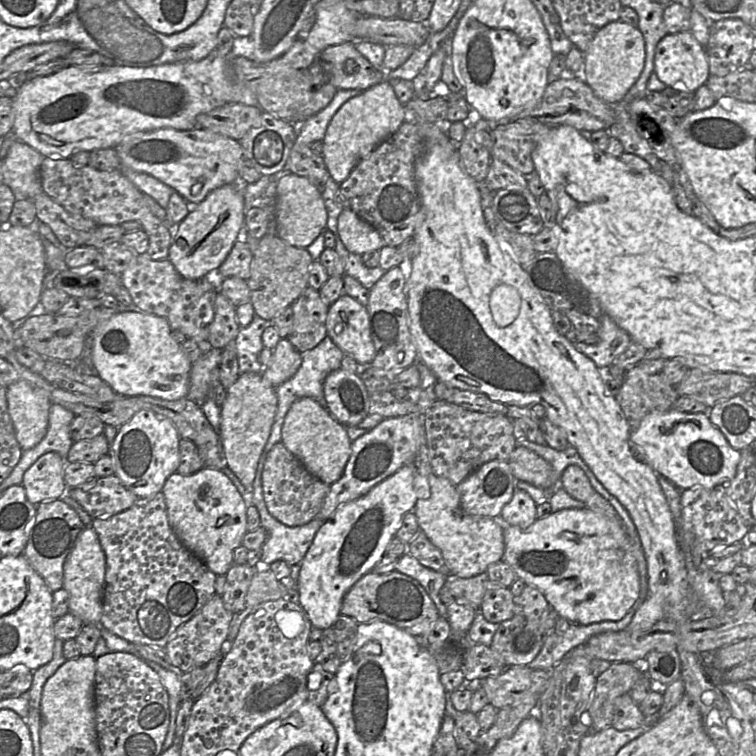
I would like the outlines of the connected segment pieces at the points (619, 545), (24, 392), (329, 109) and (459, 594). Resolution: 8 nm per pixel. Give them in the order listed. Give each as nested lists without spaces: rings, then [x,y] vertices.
[[[587,507],[562,509],[557,512],[551,512],[549,515],[537,518],[527,529],[520,529],[511,526],[500,518],[500,524],[504,536],[504,553],[502,560],[506,562],[515,572],[517,578],[523,580],[525,584],[536,587],[545,597],[546,601],[555,609],[560,617],[566,618],[569,623],[578,623],[588,625],[607,620],[622,619],[631,606],[634,605],[639,596],[639,576],[637,564],[632,553],[629,552],[629,538],[625,533],[622,524],[619,521],[610,521],[608,518],[599,515]]]
[[[26,381],[7,387],[8,409],[14,424],[17,441],[23,451],[36,446],[46,435],[50,394]]]
[[[358,89],[338,90],[333,100],[317,114],[297,125],[298,136],[296,142],[311,145],[315,141],[323,141],[327,128],[341,106],[349,99],[358,96],[362,91]]]
[[[486,572],[470,578],[449,574],[446,576],[445,585],[455,600],[479,610],[483,600],[485,583],[488,580]]]

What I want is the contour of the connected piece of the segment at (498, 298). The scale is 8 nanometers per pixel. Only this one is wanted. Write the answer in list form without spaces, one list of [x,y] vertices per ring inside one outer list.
[[[507,284],[496,286],[489,298],[490,311],[499,327],[511,324],[520,312],[521,298],[518,291]]]

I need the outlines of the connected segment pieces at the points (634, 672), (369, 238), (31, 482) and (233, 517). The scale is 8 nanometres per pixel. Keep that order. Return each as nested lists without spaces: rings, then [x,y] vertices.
[[[646,660],[613,662],[596,678],[596,684],[588,706],[591,718],[589,734],[611,726],[615,700],[629,693],[643,673],[647,673]]]
[[[348,208],[339,215],[338,232],[347,250],[354,254],[362,255],[385,246],[377,229]]]
[[[56,452],[40,456],[24,473],[21,485],[33,504],[61,498],[68,491],[64,481],[66,460]]]
[[[203,467],[190,475],[174,472],[161,492],[169,525],[178,540],[217,576],[225,575],[233,565],[234,549],[241,545],[247,532],[247,505],[231,480],[222,470]]]

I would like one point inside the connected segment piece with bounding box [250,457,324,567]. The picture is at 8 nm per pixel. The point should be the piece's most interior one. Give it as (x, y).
(290, 544)

